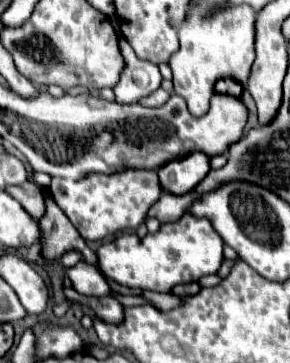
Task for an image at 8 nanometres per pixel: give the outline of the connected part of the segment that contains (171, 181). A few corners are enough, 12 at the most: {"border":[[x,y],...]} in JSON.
{"border":[[205,154],[169,162],[159,170],[163,190],[179,196],[209,172]]}

